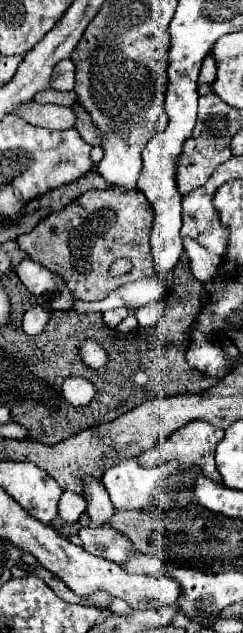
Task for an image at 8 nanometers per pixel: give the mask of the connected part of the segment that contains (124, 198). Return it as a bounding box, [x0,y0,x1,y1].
[17,191,153,301]

